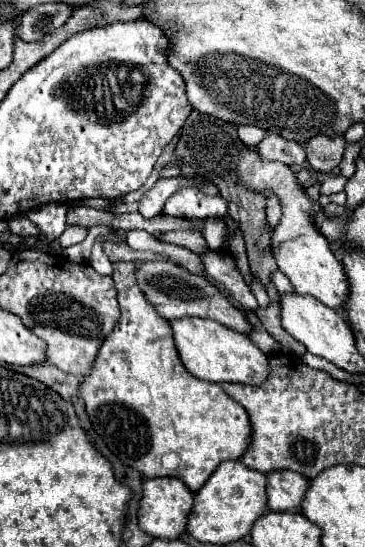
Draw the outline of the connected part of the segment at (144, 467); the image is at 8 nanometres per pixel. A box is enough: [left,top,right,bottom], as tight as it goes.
[80,262,252,492]

